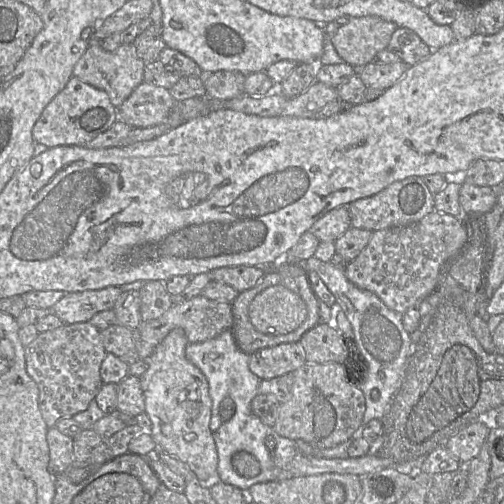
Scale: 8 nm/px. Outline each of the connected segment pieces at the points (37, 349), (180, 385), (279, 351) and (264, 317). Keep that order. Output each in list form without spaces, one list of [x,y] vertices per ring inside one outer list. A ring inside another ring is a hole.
[[[89,321],[64,324],[54,330],[39,333],[36,339],[25,347],[26,370],[38,385],[39,408],[48,428],[56,426],[59,419],[73,417],[89,407],[103,385],[100,367],[106,353],[100,330]]]
[[[175,328],[172,331],[170,331],[168,335],[155,347],[153,353],[147,360],[148,369],[142,376],[140,376],[140,380],[141,380],[141,388],[144,395],[144,401],[145,401],[145,412],[151,420],[150,434],[153,440],[155,441],[155,443],[157,444],[158,449],[171,456],[177,457],[179,460],[187,464],[189,468],[197,476],[197,478],[200,480],[200,482],[205,482],[212,474],[217,473],[217,466],[218,466],[218,455],[216,451],[215,441],[213,438],[213,433],[209,427],[210,420],[211,420],[212,399],[209,394],[209,384],[205,375],[197,366],[195,366],[186,357],[185,350],[188,344],[189,341],[183,329]]]
[[[299,341],[282,343],[256,351],[250,355],[249,368],[261,380],[268,380],[292,373],[306,362]]]
[[[282,284],[258,293],[249,305],[249,318],[259,332],[278,336],[296,330],[307,318],[307,306],[294,291]]]

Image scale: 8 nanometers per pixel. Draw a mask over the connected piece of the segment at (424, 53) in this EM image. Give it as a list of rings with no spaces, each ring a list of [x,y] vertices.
[[[397,27],[387,49],[409,66],[425,60],[434,51],[415,32],[405,27]]]

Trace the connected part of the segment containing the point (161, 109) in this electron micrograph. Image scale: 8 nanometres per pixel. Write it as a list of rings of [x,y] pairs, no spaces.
[[[143,82],[118,107],[118,119],[132,128],[155,126],[166,120],[175,102],[167,88]]]

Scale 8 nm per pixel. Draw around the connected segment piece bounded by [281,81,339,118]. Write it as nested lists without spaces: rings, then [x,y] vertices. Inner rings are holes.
[[[315,81],[306,91],[289,99],[281,115],[299,118],[314,118],[317,111],[322,109],[327,103],[336,99],[339,99],[337,88]]]

